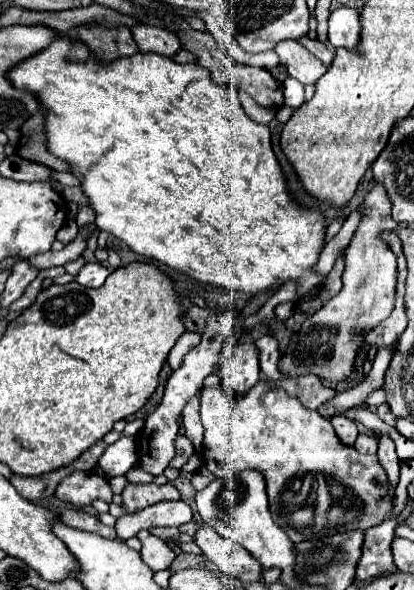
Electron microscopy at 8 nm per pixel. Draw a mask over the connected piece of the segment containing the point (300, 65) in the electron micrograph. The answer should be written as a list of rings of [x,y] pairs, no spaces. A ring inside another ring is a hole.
[[[286,39],[280,41],[274,51],[280,57],[280,63],[286,65],[288,75],[298,79],[304,85],[314,85],[318,81],[318,77],[324,75],[326,67],[320,63],[318,57],[314,57],[304,45],[300,45],[294,39]]]

